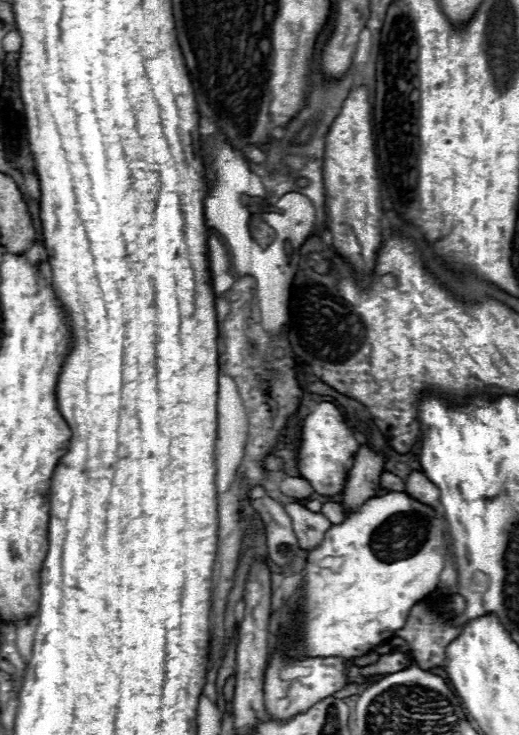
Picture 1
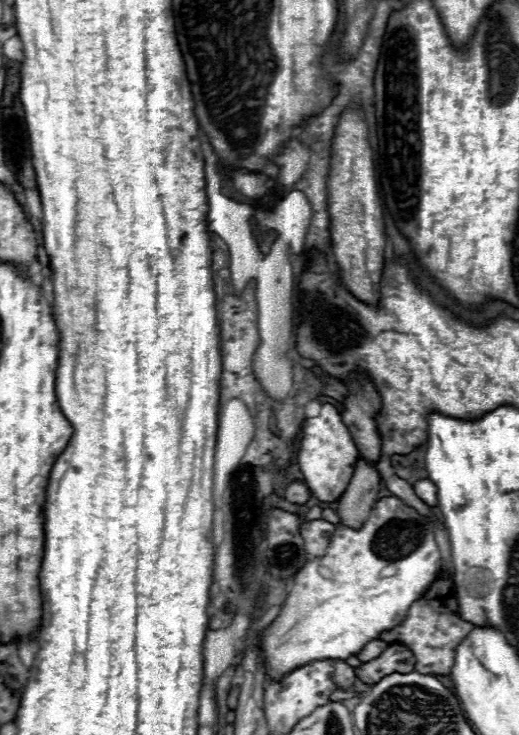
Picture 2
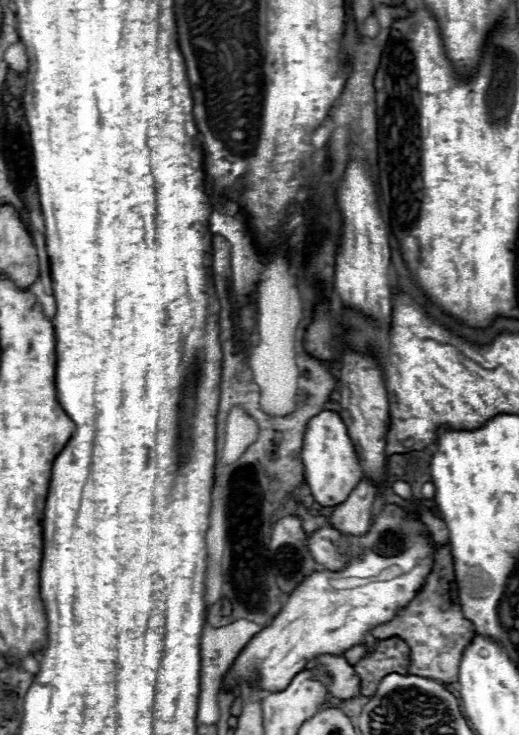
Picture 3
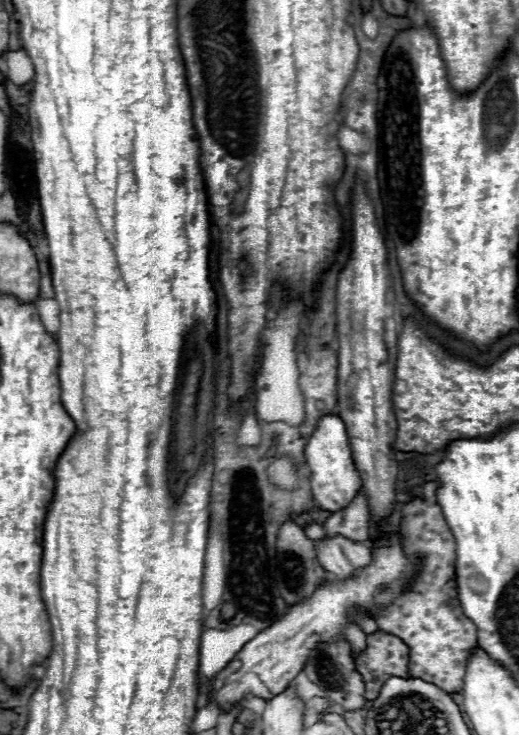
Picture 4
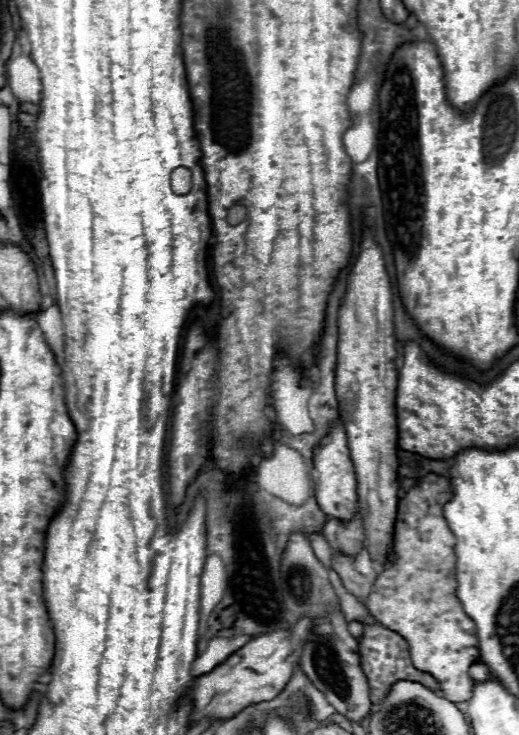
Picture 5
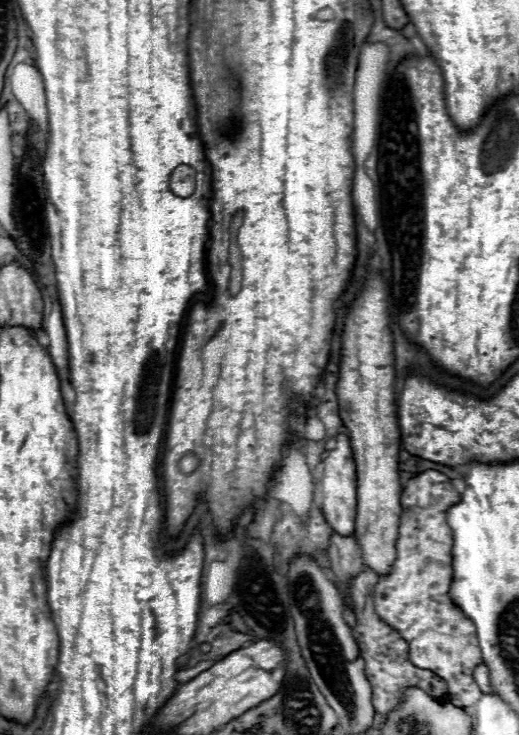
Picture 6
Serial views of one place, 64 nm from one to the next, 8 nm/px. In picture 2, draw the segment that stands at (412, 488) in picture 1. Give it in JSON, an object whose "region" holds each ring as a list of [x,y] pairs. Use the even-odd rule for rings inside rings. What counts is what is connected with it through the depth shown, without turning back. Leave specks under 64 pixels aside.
{"region":[[[422,480],[422,482],[418,482],[418,486],[416,486],[416,494],[418,494],[420,498],[426,498],[426,500],[428,500],[426,504],[430,504],[430,506],[436,504],[436,488],[434,488],[434,484],[432,484],[430,480]]]}

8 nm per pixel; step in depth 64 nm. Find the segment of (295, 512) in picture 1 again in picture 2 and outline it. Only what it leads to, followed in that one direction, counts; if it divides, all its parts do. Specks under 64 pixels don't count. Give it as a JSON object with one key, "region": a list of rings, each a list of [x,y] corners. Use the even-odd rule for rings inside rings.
{"region":[[[312,520],[312,522],[304,524],[300,528],[300,534],[304,538],[306,552],[312,556],[324,556],[334,530],[336,530],[336,526],[326,520]]]}

